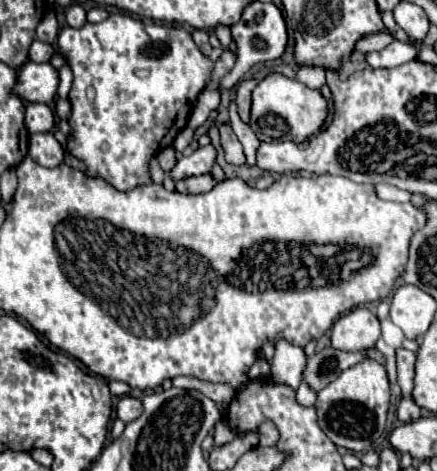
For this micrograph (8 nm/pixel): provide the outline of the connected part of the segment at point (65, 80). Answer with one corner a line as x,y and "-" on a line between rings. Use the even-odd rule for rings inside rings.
62,66
60,70
60,86
58,86
58,96
60,98
68,98
72,88
72,70
68,66

